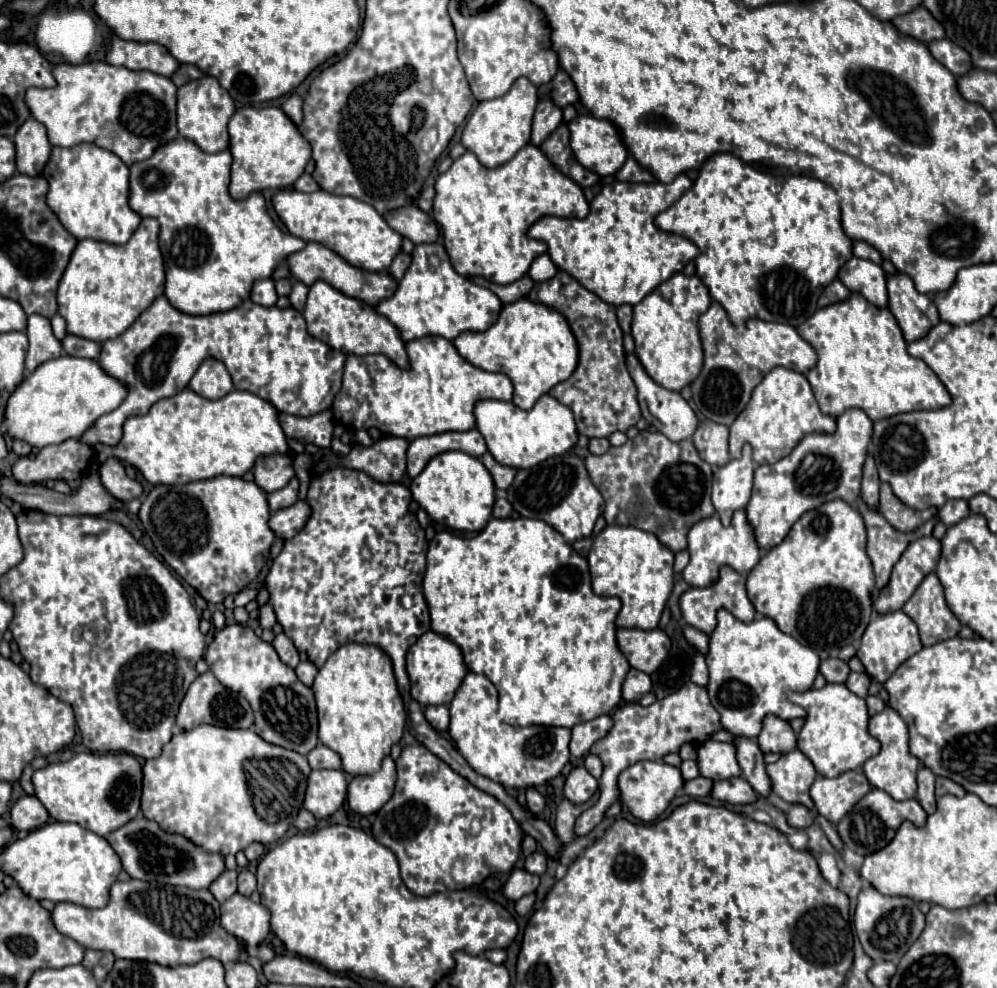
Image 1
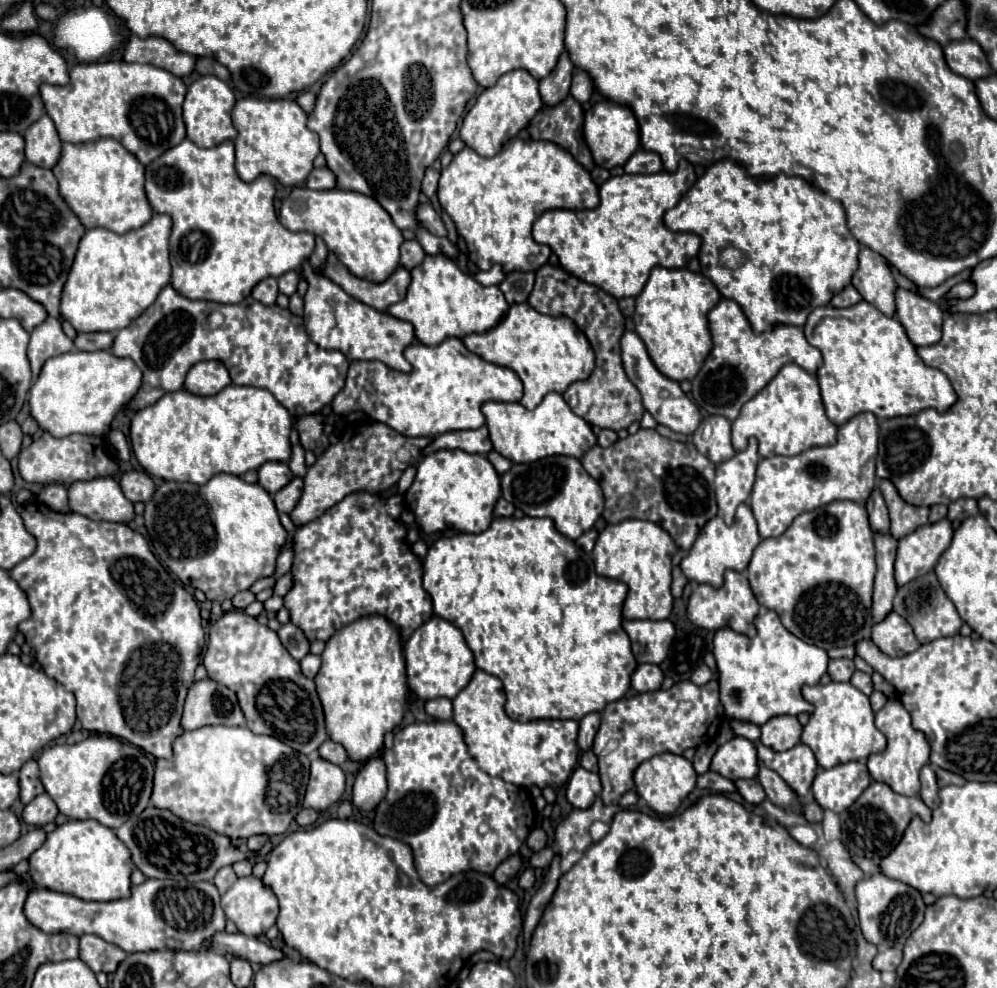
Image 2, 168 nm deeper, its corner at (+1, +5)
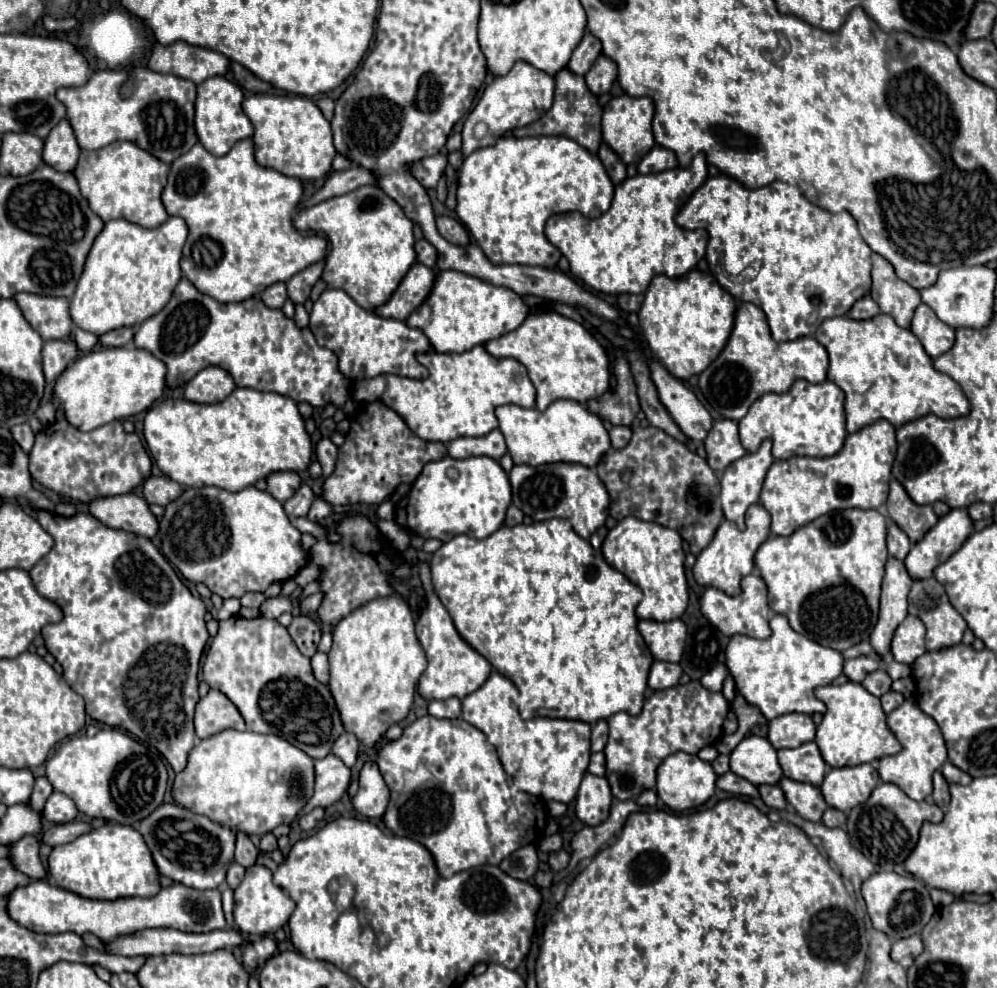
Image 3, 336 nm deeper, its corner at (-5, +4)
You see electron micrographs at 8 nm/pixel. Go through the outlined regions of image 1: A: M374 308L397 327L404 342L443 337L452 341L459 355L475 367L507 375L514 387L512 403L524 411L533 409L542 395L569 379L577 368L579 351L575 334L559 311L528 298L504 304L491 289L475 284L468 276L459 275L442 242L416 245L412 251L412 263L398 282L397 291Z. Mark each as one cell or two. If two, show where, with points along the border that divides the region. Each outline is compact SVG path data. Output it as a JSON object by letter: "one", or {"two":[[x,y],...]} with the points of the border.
{"A":{"two":[[504,304],[496,321],[486,329],[481,331],[463,331],[452,342]]}}

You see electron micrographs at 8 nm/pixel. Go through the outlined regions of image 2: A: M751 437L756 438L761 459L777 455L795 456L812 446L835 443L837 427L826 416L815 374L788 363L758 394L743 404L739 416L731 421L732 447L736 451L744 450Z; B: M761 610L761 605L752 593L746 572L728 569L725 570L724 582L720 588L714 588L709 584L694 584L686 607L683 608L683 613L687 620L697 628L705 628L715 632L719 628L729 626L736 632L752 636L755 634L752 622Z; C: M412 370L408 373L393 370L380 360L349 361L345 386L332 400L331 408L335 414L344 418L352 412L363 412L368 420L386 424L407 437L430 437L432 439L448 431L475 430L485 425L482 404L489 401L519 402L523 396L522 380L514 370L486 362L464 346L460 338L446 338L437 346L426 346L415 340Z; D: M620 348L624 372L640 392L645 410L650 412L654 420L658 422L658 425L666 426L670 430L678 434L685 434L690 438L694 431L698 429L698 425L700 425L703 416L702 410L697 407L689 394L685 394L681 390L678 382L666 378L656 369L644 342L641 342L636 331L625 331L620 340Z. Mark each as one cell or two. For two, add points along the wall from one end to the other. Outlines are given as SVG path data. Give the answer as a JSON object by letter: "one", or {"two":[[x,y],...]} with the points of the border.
{"A":"one","B":"one","C":"one","D":"one"}

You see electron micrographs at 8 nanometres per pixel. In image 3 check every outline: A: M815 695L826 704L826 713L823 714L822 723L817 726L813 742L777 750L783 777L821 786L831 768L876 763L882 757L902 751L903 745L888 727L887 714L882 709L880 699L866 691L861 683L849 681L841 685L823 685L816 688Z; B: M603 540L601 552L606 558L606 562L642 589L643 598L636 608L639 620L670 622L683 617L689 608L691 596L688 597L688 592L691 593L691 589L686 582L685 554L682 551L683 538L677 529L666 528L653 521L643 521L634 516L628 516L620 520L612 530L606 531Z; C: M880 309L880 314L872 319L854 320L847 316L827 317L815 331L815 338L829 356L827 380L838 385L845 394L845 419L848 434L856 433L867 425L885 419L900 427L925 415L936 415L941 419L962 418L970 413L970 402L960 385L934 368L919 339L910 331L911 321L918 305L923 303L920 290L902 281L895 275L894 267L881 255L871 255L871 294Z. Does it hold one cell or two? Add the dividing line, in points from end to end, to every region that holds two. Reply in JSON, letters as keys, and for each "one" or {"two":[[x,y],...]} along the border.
{"A":{"two":[[813,741],[823,760],[830,768]]},"B":"one","C":{"two":[[881,313],[888,314],[900,326],[909,329]]}}

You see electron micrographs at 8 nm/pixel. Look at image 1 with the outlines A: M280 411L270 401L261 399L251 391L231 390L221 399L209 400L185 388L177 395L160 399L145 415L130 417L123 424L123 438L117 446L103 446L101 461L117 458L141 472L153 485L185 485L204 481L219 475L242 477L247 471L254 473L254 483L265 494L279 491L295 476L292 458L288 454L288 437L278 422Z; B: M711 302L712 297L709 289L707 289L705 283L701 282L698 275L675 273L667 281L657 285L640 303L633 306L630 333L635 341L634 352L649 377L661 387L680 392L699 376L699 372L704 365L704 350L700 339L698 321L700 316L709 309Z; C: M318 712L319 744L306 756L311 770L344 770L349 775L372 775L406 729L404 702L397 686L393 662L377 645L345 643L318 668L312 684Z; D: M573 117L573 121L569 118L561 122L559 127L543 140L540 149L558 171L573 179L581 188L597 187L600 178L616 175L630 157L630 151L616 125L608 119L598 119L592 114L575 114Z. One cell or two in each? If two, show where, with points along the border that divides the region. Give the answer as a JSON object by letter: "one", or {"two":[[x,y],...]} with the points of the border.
{"A":{"two":[[287,454],[274,452],[259,456],[255,460],[252,470]]},"B":"one","C":{"two":[[320,742],[326,744],[340,757],[342,769]]},"D":{"two":[[567,120],[569,146],[576,160],[600,177]]}}

